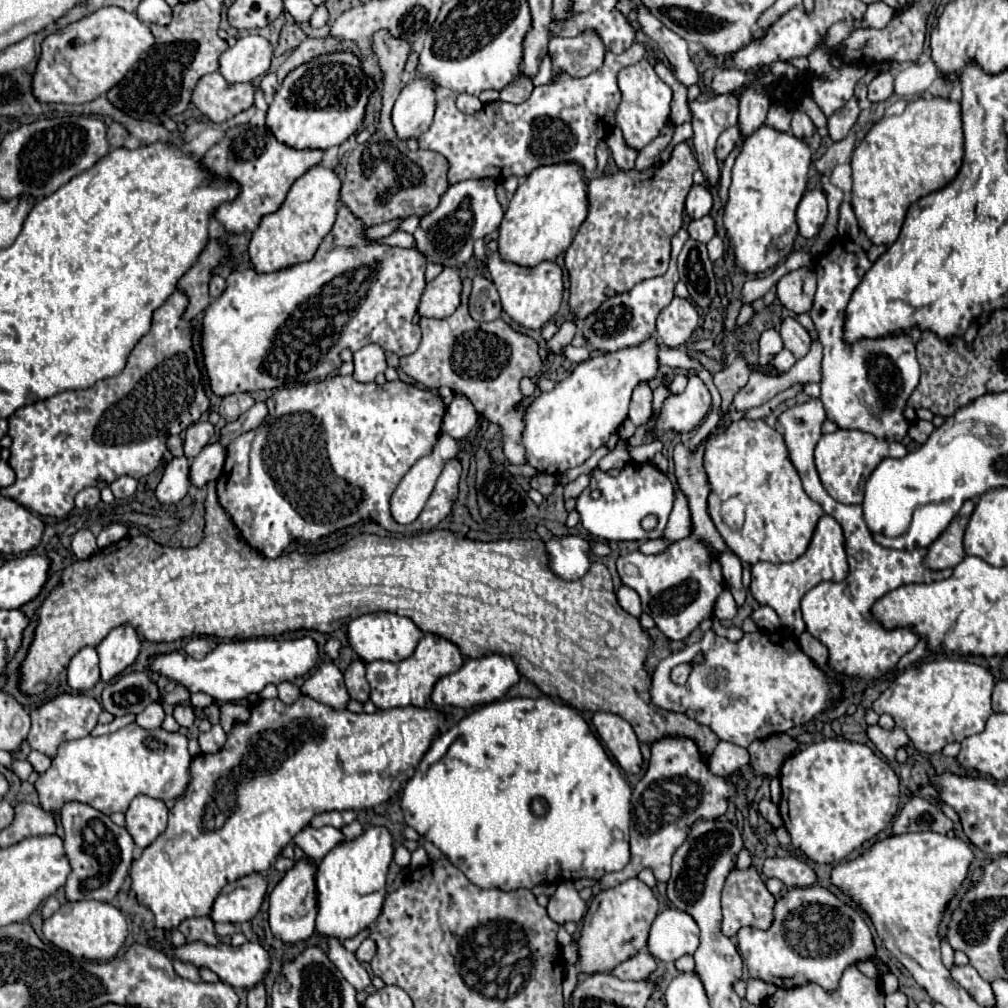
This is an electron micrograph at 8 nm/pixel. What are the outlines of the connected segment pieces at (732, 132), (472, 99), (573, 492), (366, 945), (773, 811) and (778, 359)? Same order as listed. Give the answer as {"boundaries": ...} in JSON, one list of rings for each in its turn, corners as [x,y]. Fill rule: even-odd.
{"boundaries":[[[[735,124],[735,126],[727,128],[727,130],[719,136],[719,140],[717,140],[717,148],[715,148],[717,158],[719,158],[719,160],[725,160],[725,158],[731,154],[731,150],[737,146],[737,142],[739,142],[739,140],[741,140],[739,126]]],[[[459,94],[457,96],[457,108],[463,112],[463,114],[475,114],[483,108],[481,100],[477,96],[471,96],[471,94]]],[[[581,474],[577,480],[569,482],[563,490],[563,500],[569,500],[569,498],[577,498],[585,488],[589,486],[589,474]]],[[[365,938],[363,942],[361,942],[361,946],[357,948],[357,960],[361,962],[361,964],[365,964],[365,962],[371,962],[371,958],[375,956],[375,942],[371,940],[371,938]]],[[[763,798],[763,800],[759,802],[759,814],[761,814],[771,826],[775,826],[775,828],[779,828],[779,826],[783,824],[777,804],[773,804],[769,798]]],[[[781,350],[781,354],[777,354],[777,356],[773,358],[773,364],[775,364],[779,370],[789,370],[795,362],[797,362],[797,358],[795,358],[789,350]]]]}

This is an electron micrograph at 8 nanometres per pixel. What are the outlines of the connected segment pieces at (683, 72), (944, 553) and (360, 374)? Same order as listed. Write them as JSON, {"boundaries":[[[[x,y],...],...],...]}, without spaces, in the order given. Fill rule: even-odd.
{"boundaries":[[[[641,6],[637,10],[637,14],[639,14],[641,30],[659,44],[659,48],[663,50],[665,58],[669,60],[669,64],[673,68],[675,78],[681,84],[697,84],[699,82],[699,72],[697,72],[697,66],[693,64],[693,60],[689,56],[687,42],[683,38],[677,38],[677,34],[673,34],[657,18],[653,18],[649,14],[649,10],[645,10],[645,6]]],[[[967,500],[963,504],[963,508],[959,510],[959,514],[949,524],[949,528],[927,548],[927,554],[923,558],[925,568],[929,568],[929,570],[955,568],[965,558],[963,532],[965,532],[965,526],[969,522],[973,508],[975,508],[975,504],[971,500]]],[[[365,346],[353,354],[355,362],[355,372],[353,378],[357,382],[373,382],[379,372],[385,372],[387,362],[385,362],[385,352],[381,346]]]]}

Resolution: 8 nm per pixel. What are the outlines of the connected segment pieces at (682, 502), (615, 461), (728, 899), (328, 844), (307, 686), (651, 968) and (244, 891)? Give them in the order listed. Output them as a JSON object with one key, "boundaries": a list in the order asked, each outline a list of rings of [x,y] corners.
{"boundaries":[[[[675,488],[675,506],[669,516],[669,526],[665,528],[663,538],[667,540],[681,540],[693,534],[693,522],[691,522],[691,510],[689,510],[689,500],[687,496]]],[[[619,440],[619,442],[617,442],[617,448],[615,448],[611,454],[607,454],[607,456],[599,462],[599,468],[601,468],[601,470],[623,468],[625,464],[629,464],[629,454],[627,454],[627,450],[623,448],[625,442],[627,442],[627,440]]],[[[755,866],[747,868],[747,870],[733,870],[727,876],[725,888],[723,888],[723,896],[721,896],[721,906],[723,906],[723,922],[721,922],[721,930],[725,936],[737,936],[737,932],[743,926],[753,926],[753,928],[761,928],[767,930],[773,924],[773,908],[775,908],[777,898],[767,890],[759,870]]],[[[305,826],[295,838],[293,844],[299,846],[305,856],[313,858],[313,860],[321,860],[331,848],[335,848],[339,842],[343,840],[341,830],[333,828],[333,826],[323,826],[323,828],[311,828]]],[[[333,662],[319,664],[309,674],[309,678],[303,682],[301,692],[333,708],[345,708],[349,700],[349,694],[343,682],[343,674]]],[[[639,952],[629,960],[621,962],[619,966],[615,966],[611,974],[619,980],[641,980],[641,978],[649,978],[655,972],[655,968],[657,968],[655,958],[649,952]]],[[[259,872],[247,874],[235,882],[231,892],[221,892],[213,904],[213,922],[241,924],[251,920],[259,910],[267,894],[267,878]]]]}

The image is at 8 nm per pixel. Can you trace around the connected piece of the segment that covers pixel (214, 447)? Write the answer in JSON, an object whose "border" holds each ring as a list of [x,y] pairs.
{"border":[[[217,440],[217,442],[211,442],[207,444],[201,454],[197,458],[193,458],[191,462],[191,482],[195,486],[203,486],[211,480],[217,480],[221,470],[223,470],[223,464],[225,464],[225,446]]]}

